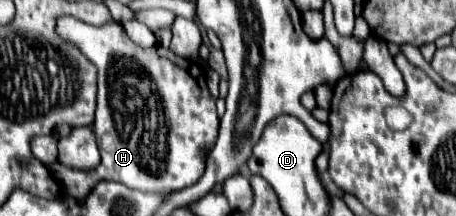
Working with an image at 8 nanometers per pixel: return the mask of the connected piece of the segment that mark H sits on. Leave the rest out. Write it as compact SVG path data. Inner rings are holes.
M65 17L67 21L57 21L57 33L67 39L67 41L73 41L87 57L91 63L95 63L95 67L99 69L99 93L97 93L97 111L95 111L95 117L93 122L93 131L95 131L95 137L97 137L97 143L99 143L99 151L101 151L101 167L97 165L95 167L95 173L99 175L99 179L105 179L105 181L119 181L123 185L127 185L129 189L135 189L135 191L143 191L143 193L161 193L161 195L169 195L169 193L175 193L175 191L181 191L183 187L189 187L193 185L201 175L203 175L203 169L205 169L205 151L209 151L215 141L217 141L217 131L219 131L219 117L217 117L217 111L215 111L215 99L211 97L205 81L201 79L201 85L199 81L183 67L177 65L175 61L175 55L169 51L169 49L163 49L161 45L153 47L153 49L141 49L139 45L135 45L127 35L125 35L125 29L119 25L119 23L109 23L109 25L99 25L99 27L93 27L93 25L87 25L87 23L81 23L81 21L73 21L69 17Z

